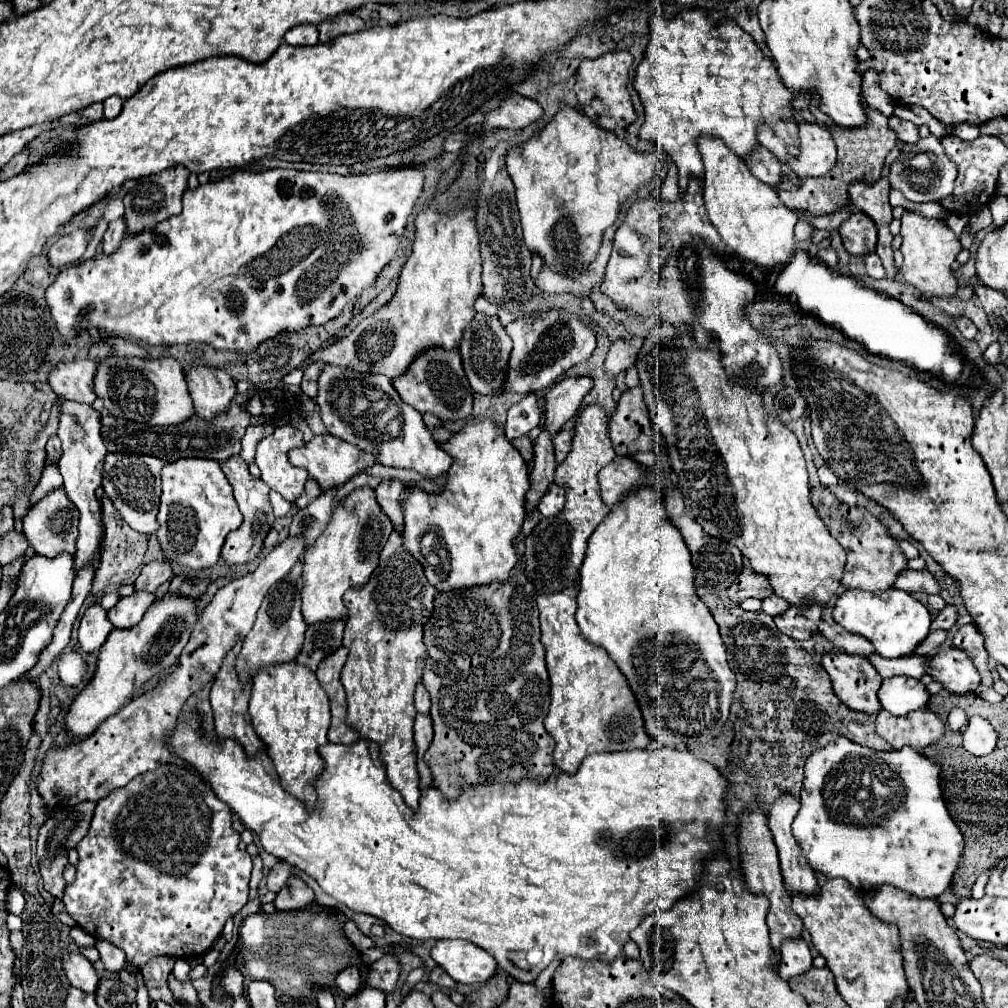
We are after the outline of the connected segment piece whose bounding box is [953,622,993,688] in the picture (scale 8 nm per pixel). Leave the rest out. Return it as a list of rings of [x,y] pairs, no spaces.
[[[965,624],[957,630],[955,638],[953,638],[953,646],[961,648],[969,654],[969,658],[975,662],[979,674],[981,674],[981,684],[985,686],[993,686],[993,678],[991,672],[987,668],[987,650],[983,646],[983,634],[979,634],[979,630],[975,630],[975,624]]]

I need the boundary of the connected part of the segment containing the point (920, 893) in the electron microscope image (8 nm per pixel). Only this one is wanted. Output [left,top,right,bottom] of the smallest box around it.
[793,738,965,900]

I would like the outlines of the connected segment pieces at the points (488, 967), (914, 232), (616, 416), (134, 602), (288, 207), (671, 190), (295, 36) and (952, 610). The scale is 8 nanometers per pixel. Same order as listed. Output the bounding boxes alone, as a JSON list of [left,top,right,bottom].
[[431,940,499,986],[899,212,961,298],[609,386,655,456],[107,592,155,628],[45,168,425,352],[661,162,679,202],[285,24,319,46],[931,604,957,630]]

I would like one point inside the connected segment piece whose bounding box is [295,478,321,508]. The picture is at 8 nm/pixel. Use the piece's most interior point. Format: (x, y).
(312, 490)

